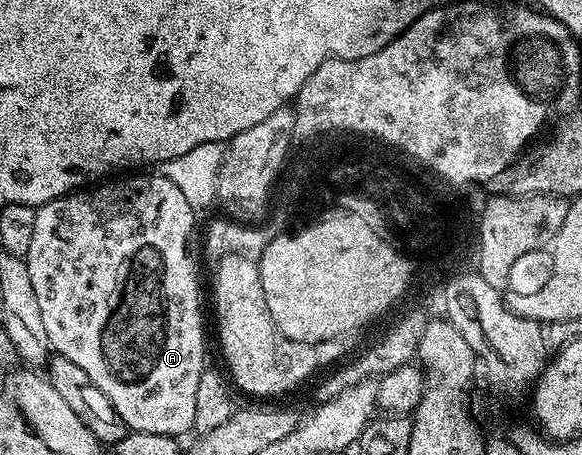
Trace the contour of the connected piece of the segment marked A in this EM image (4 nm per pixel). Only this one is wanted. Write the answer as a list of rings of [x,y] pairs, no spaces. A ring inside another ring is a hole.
[[[141,172],[136,176],[121,176],[116,180],[105,180],[100,184],[90,185],[88,188],[78,188],[71,194],[65,194],[62,198],[44,202],[41,206],[36,207],[36,211],[35,232],[31,236],[31,248],[27,248],[24,259],[27,264],[27,276],[31,276],[31,288],[35,288],[35,296],[39,299],[39,312],[43,316],[43,332],[47,332],[50,347],[60,357],[71,360],[74,364],[79,364],[79,368],[83,368],[83,372],[87,372],[87,376],[91,376],[95,388],[99,388],[99,392],[103,392],[103,396],[107,396],[107,400],[111,400],[115,412],[119,412],[119,416],[123,416],[125,425],[130,431],[174,436],[182,436],[181,434],[187,433],[188,430],[192,431],[194,429],[195,395],[199,389],[199,376],[203,376],[203,372],[207,369],[207,362],[205,362],[205,322],[201,319],[201,286],[197,283],[197,266],[193,263],[192,256],[189,255],[189,237],[193,234],[195,212],[191,208],[191,204],[187,204],[183,192],[179,192],[179,188],[175,188],[175,184],[171,184],[171,180],[164,178],[160,172]]]

